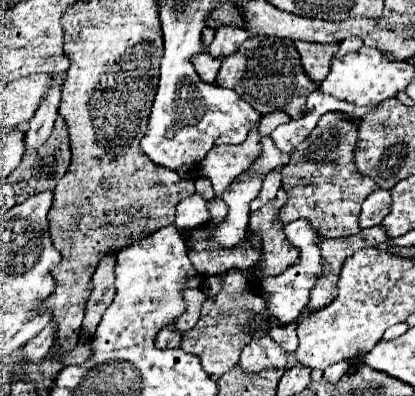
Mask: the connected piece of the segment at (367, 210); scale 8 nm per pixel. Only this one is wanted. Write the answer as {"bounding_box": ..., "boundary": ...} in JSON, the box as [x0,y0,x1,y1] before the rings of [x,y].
{"bounding_box":[358,189,390,229],"boundary":[[[376,189],[362,203],[362,211],[360,211],[360,219],[358,219],[360,229],[380,225],[382,219],[388,215],[388,211],[390,211],[390,191],[388,189]]]}

